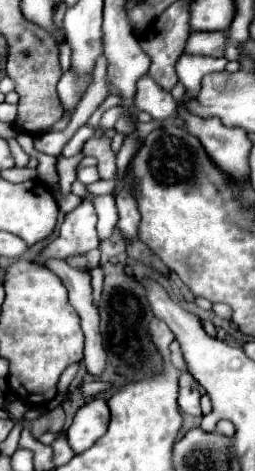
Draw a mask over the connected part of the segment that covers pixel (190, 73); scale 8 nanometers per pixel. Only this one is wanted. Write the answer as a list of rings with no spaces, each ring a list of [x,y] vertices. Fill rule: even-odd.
[[[183,54],[177,62],[177,76],[187,88],[187,96],[197,94],[201,88],[201,78],[211,72],[221,72],[227,64],[227,58],[211,58],[211,56],[189,56]]]

